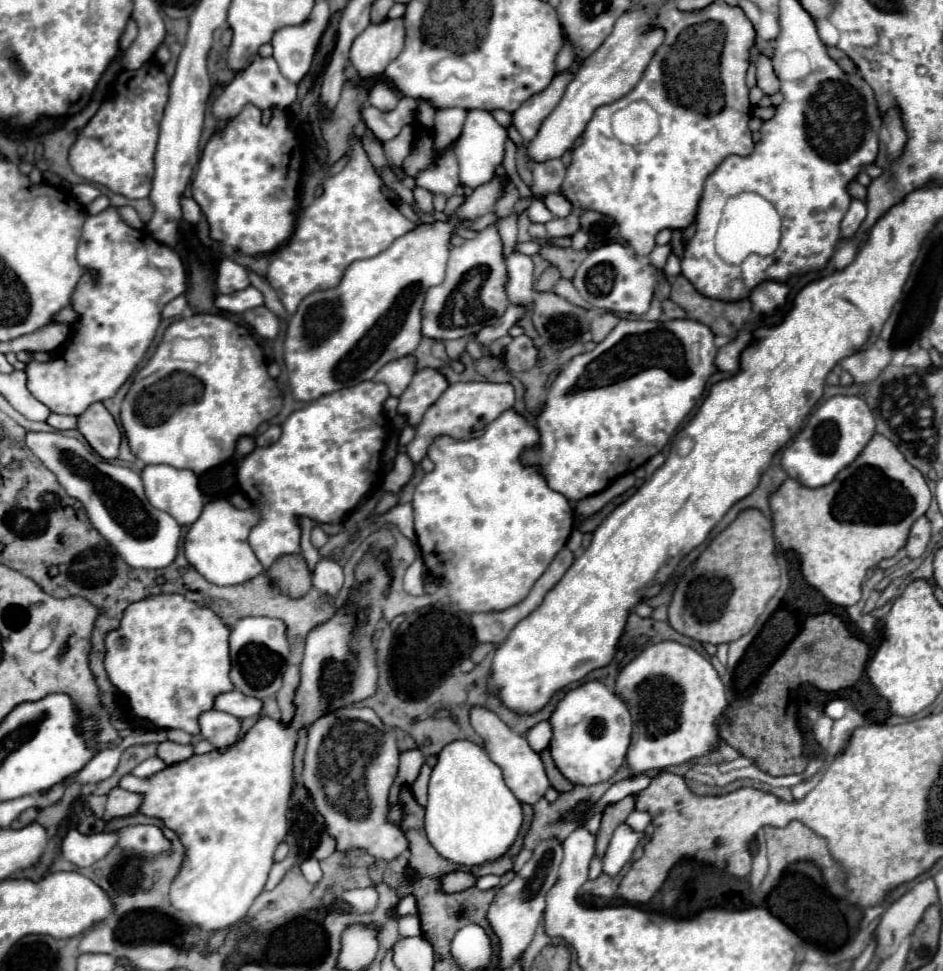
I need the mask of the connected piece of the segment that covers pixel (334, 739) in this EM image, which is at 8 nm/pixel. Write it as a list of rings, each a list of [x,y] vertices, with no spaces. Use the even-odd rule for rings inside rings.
[[[341,708],[333,714],[325,714],[309,728],[303,784],[311,792],[317,812],[325,816],[329,834],[337,840],[337,850],[359,848],[371,856],[393,860],[409,850],[409,842],[399,826],[387,822],[387,798],[389,788],[397,776],[399,748],[393,734],[385,728],[381,718],[371,708]]]

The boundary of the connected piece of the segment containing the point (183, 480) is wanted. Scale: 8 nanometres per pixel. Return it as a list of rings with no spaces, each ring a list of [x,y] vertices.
[[[157,464],[157,466],[145,466],[143,474],[143,484],[145,484],[145,494],[157,510],[169,512],[181,526],[191,526],[203,510],[203,494],[199,490],[199,480],[193,470],[177,470],[167,464]]]

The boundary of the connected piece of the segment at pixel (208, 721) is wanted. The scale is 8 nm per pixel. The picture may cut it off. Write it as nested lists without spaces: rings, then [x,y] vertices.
[[[219,710],[203,712],[199,716],[199,726],[201,736],[209,740],[219,752],[225,752],[229,746],[233,746],[241,734],[241,720]]]

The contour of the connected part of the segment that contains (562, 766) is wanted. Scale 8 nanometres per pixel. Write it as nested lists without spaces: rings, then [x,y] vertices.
[[[591,680],[569,690],[557,704],[549,722],[553,726],[553,740],[549,744],[551,756],[563,776],[573,784],[589,786],[605,782],[625,762],[633,726],[631,714],[625,702],[621,702],[615,692],[599,680]]]

